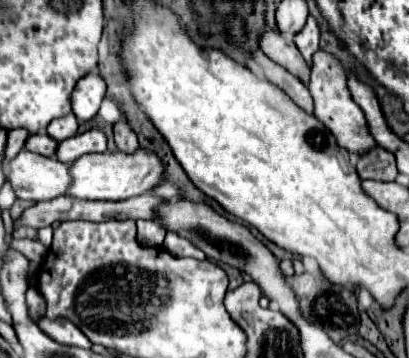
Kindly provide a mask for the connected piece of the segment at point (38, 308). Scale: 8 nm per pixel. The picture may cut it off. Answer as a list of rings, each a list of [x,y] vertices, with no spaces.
[[[33,287],[28,288],[25,296],[28,306],[28,314],[34,322],[38,322],[38,320],[44,316],[44,312],[46,312],[45,300],[42,294],[40,294],[40,292]]]

